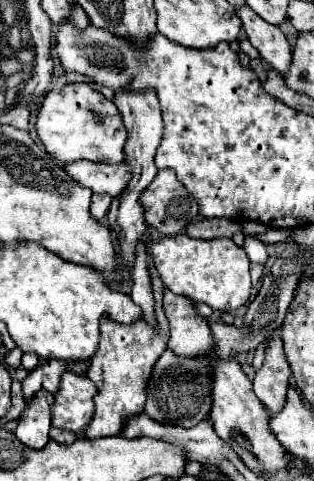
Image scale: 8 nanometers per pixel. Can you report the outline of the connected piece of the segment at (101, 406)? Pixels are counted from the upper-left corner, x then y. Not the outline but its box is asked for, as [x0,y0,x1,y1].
[85,254,167,438]

